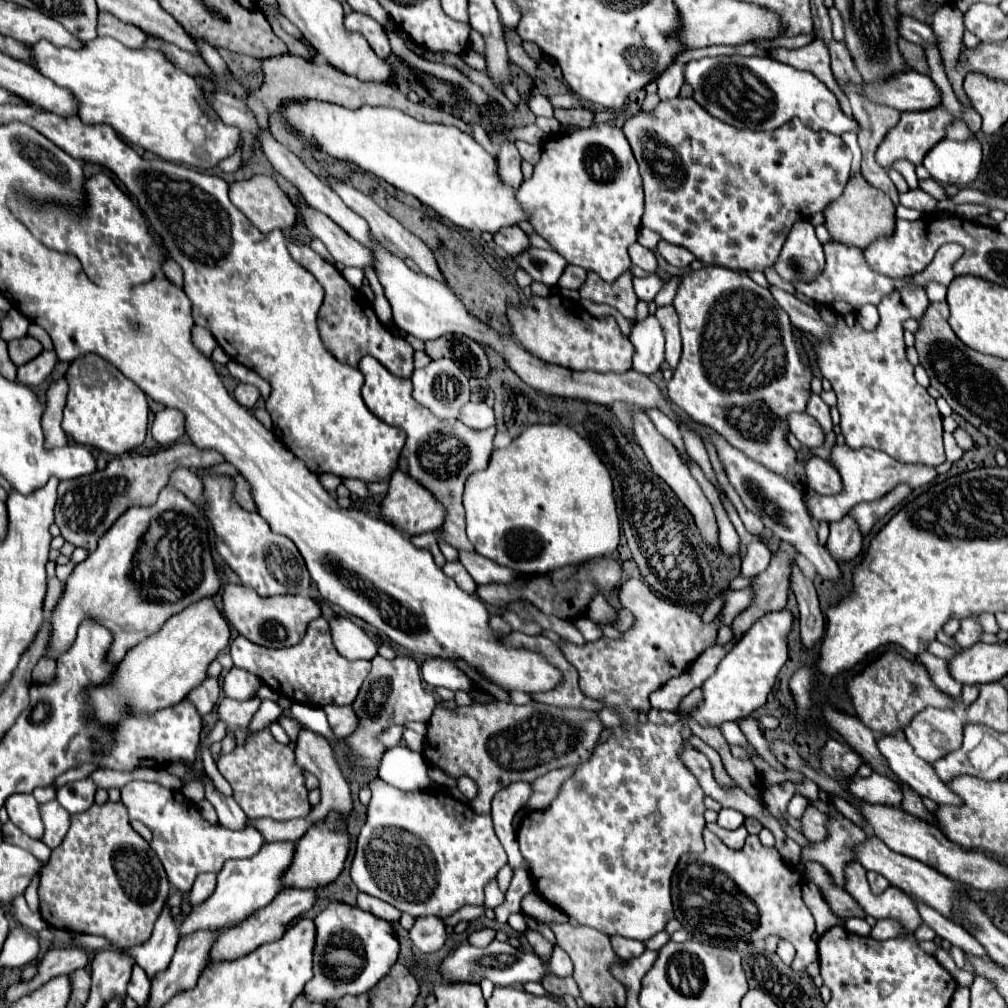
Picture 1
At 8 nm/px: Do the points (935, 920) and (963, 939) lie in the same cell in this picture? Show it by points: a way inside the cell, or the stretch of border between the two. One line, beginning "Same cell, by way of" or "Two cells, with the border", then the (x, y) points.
Same cell, by way of (949, 927)

